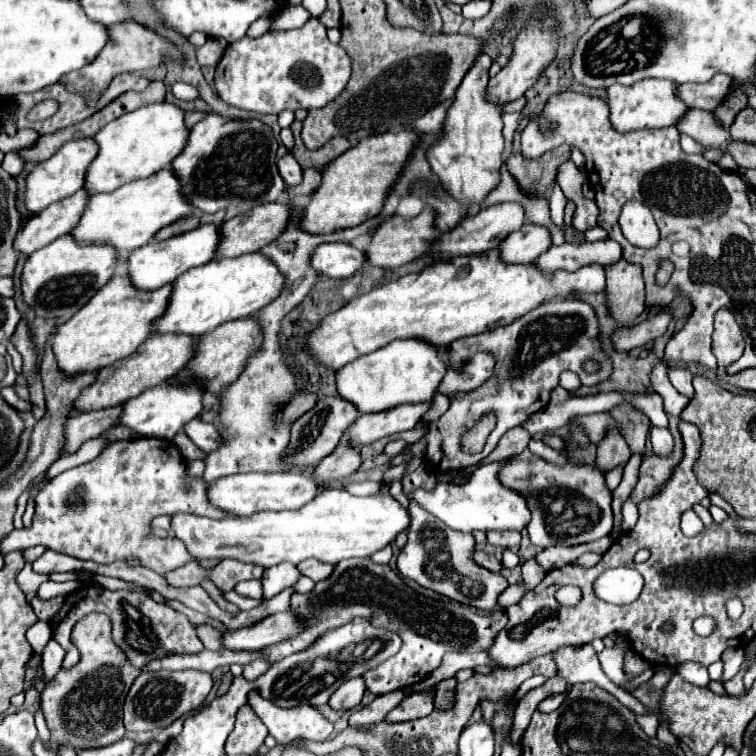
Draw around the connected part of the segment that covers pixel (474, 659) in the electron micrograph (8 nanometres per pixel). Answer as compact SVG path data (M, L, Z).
M447 653L441 667L433 675L429 675L425 681L413 685L412 693L428 687L431 683L443 681L445 677L455 677L459 669L477 669L477 667L489 667L494 670L497 664L487 653Z

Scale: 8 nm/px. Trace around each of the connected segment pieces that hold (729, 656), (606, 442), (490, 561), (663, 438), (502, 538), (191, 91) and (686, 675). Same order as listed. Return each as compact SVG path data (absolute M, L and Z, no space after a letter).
M739 647L727 649L727 651L723 653L721 661L725 663L725 675L723 675L723 677L725 677L725 679L735 677L737 671L739 671L739 667L743 665L743 649L739 649Z
M617 429L605 433L605 437L597 445L597 467L601 471L611 471L619 463L627 463L631 457L629 445Z
M475 551L475 563L491 571L501 571L501 563L493 555L487 555L485 551Z
M651 427L649 429L649 441L653 441L653 453L657 455L663 455L667 457L673 449L673 437L667 429L661 429L661 427Z
M489 531L487 533L487 541L491 545L501 545L501 547L511 549L511 547L519 545L521 533L517 533L517 531Z
M175 83L172 86L172 93L174 96L180 100L195 100L199 98L199 93L197 89L195 89L191 85L180 85L177 87L177 84Z
M685 662L677 667L677 672L689 683L697 683L702 687L708 687L710 678L707 667L695 662Z

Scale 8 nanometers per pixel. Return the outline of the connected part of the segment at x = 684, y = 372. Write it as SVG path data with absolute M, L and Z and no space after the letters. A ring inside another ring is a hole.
M669 365L667 367L667 375L669 375L669 381L671 385L687 395L689 399L693 399L693 385L691 385L691 379L693 379L693 373L687 369L687 367L677 367L677 365Z

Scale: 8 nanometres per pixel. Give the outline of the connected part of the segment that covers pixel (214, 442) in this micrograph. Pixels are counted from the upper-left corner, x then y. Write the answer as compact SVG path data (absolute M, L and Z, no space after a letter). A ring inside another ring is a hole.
M199 417L185 425L185 435L205 453L217 451L223 445L223 437L213 423L205 423Z

